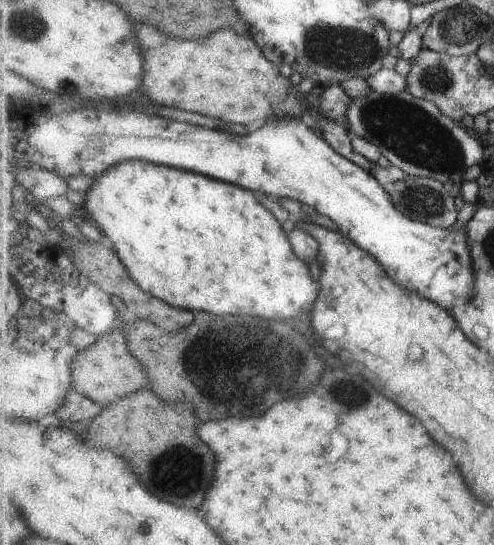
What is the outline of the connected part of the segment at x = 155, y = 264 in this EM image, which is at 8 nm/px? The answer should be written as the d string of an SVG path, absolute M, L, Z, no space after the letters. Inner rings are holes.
M130 159L112 165L105 173L96 178L93 189L86 193L86 206L83 213L91 215L102 233L110 243L113 244L116 252L120 254L122 260L131 270L131 274L144 288L144 290L152 293L156 297L173 304L175 307L188 310L210 310L216 314L244 314L244 316L264 316L264 318L292 318L296 314L300 314L304 308L308 308L310 304L314 304L318 300L320 294L320 286L318 282L312 278L310 274L310 266L306 264L303 258L298 258L298 253L293 247L290 234L284 232L282 222L258 200L258 196L252 190L244 190L240 186L228 184L216 178L197 173L196 171L186 170L180 167L168 166L165 164L148 162L144 159Z

